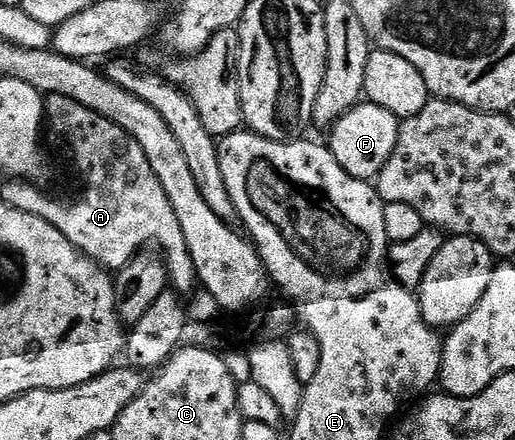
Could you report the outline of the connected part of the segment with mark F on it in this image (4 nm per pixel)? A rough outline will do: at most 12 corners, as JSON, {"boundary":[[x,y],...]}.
{"boundary":[[368,100],[331,127],[335,160],[373,180],[391,160],[401,122]]}

